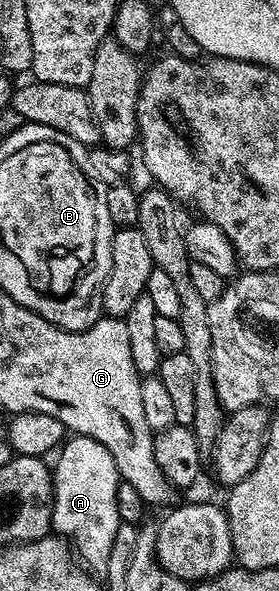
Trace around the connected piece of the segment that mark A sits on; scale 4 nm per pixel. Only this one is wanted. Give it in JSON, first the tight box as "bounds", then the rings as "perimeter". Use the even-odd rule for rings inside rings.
{"bounds":[52,435,122,575],"perimeter":[[[79,435],[69,436],[63,442],[58,463],[52,469],[52,529],[70,542],[71,548],[78,554],[79,560],[96,575],[107,574],[110,547],[114,547],[114,535],[122,524],[116,502],[116,492],[120,482],[118,467],[110,455],[110,451],[106,451],[106,447],[102,447],[102,443]]]}

